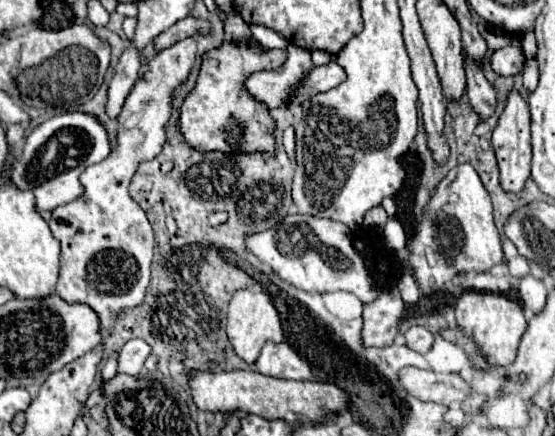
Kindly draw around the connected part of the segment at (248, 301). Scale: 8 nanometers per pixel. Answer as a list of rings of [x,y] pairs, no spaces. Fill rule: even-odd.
[[[249,288],[237,290],[229,302],[227,320],[229,320],[229,324],[227,324],[229,342],[233,344],[233,350],[237,352],[237,356],[249,364],[253,364],[257,360],[257,354],[261,352],[261,346],[267,340],[273,340],[273,342],[283,340],[281,318],[279,318],[275,304],[273,304],[273,296],[267,290],[259,290],[259,292],[249,290]]]

